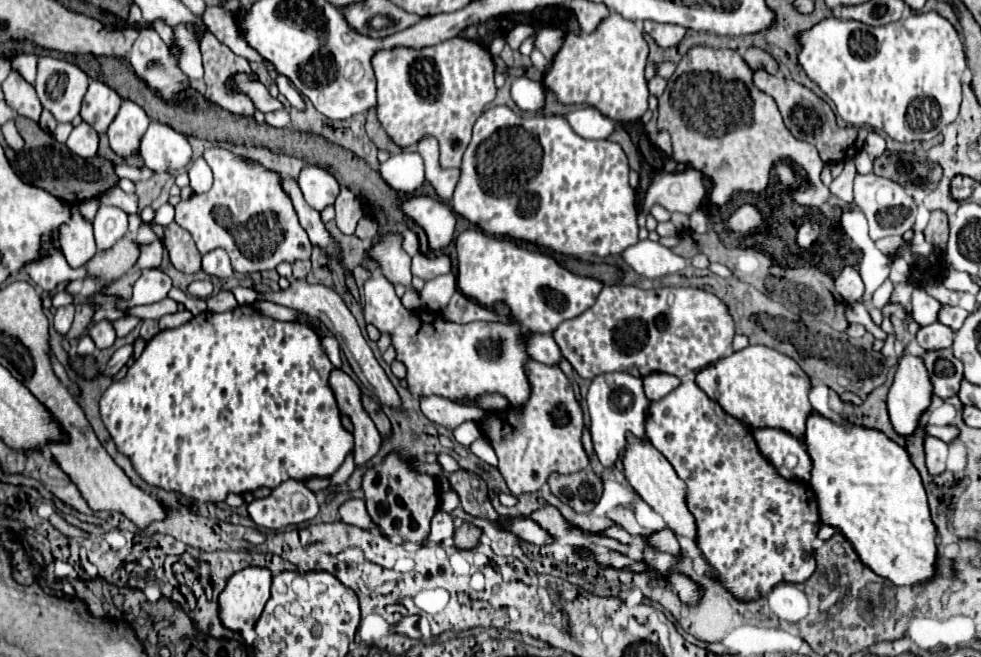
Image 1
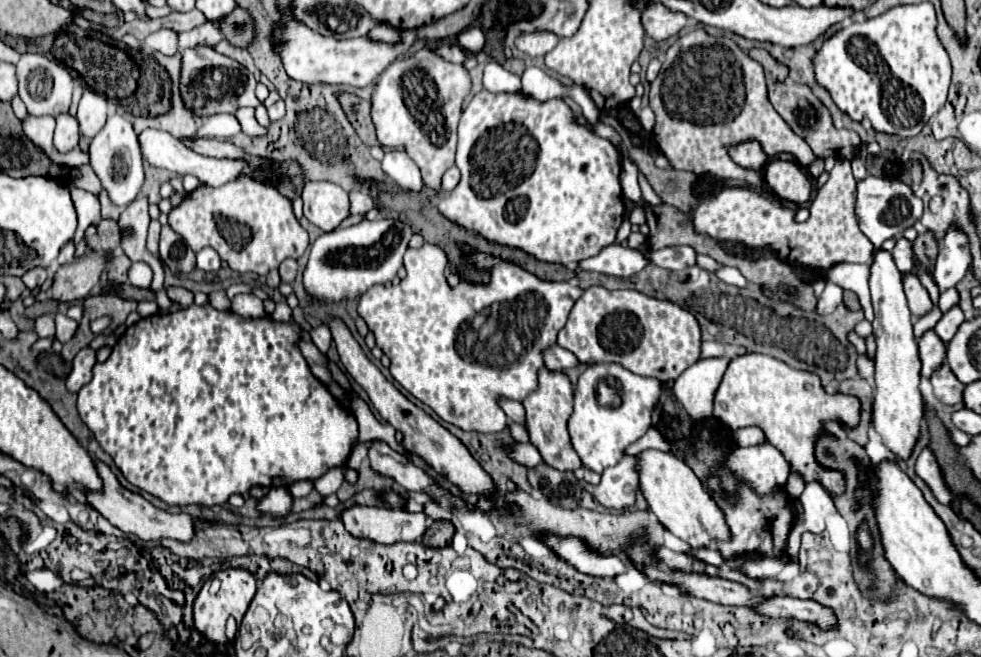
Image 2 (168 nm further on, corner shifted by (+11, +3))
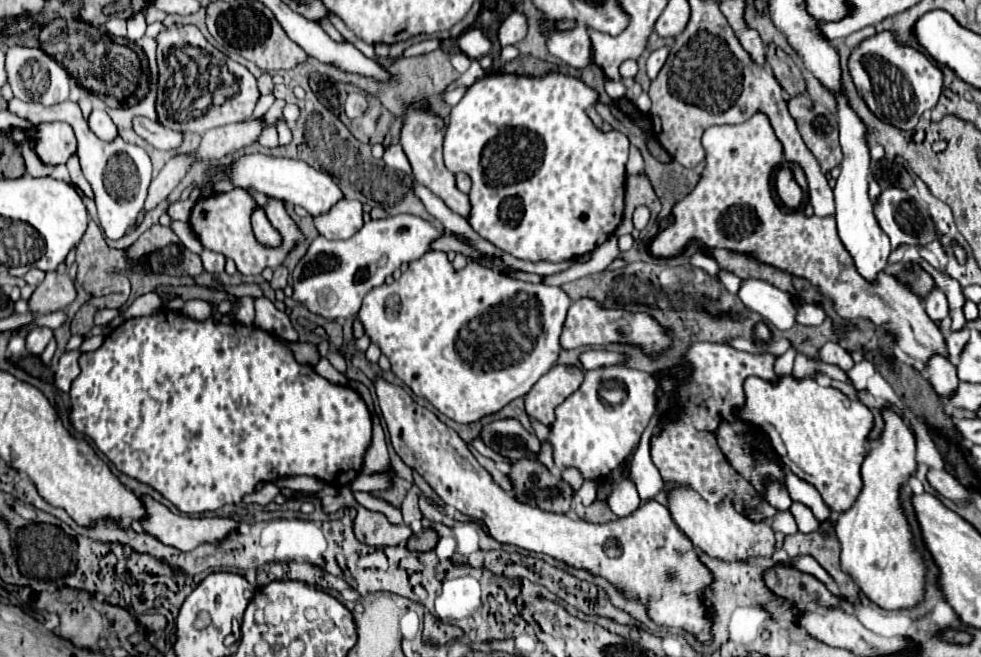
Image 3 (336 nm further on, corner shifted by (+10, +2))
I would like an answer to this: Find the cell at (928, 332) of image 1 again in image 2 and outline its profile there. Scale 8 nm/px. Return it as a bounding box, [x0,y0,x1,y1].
[919,329,945,377]

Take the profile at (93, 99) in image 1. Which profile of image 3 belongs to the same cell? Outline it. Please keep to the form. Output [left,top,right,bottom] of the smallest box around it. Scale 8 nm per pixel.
[88,108,118,142]

